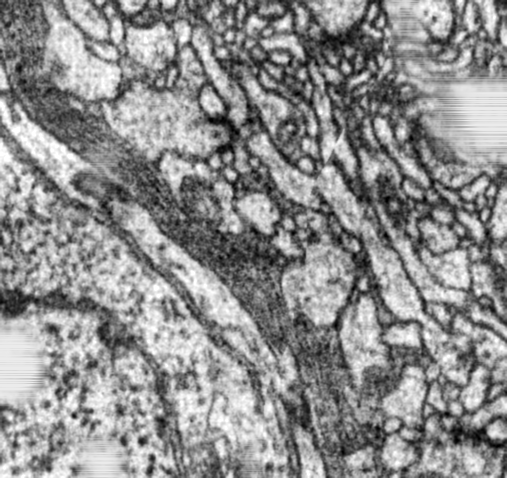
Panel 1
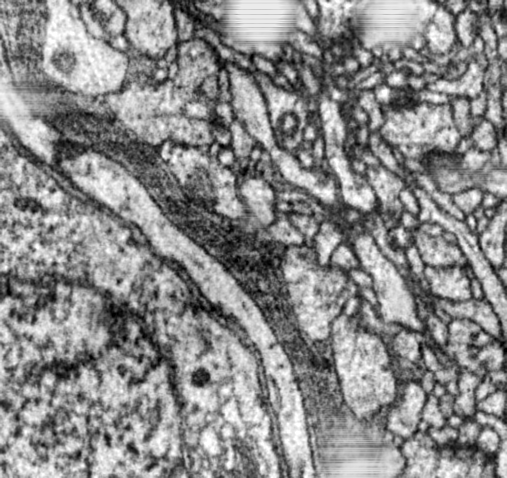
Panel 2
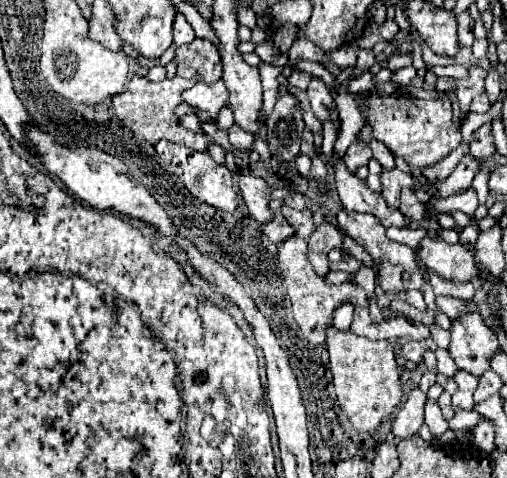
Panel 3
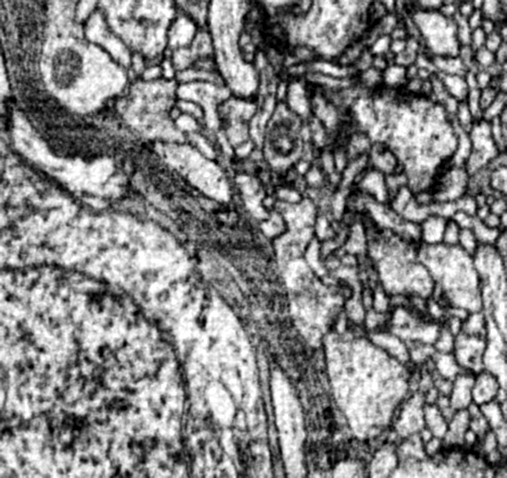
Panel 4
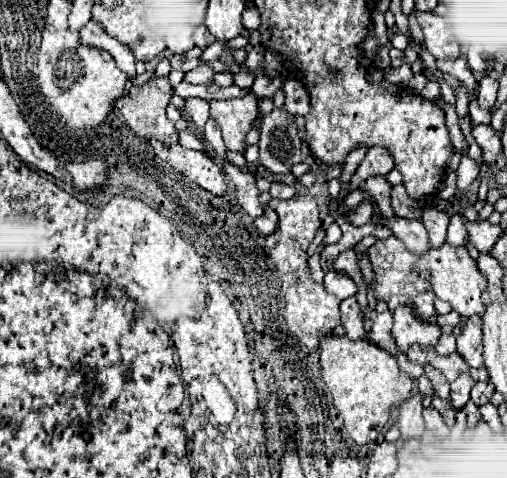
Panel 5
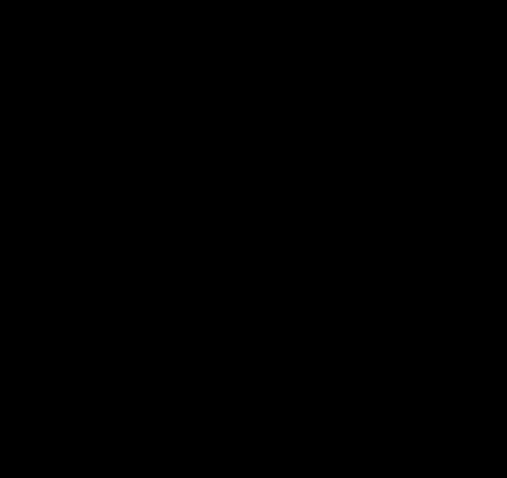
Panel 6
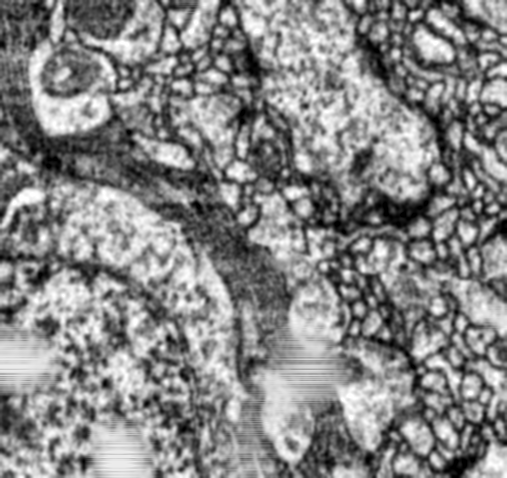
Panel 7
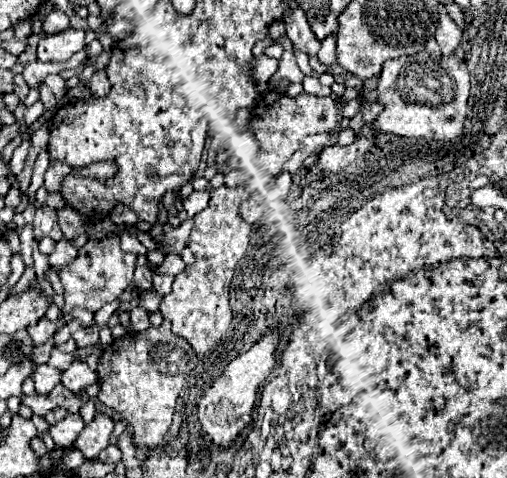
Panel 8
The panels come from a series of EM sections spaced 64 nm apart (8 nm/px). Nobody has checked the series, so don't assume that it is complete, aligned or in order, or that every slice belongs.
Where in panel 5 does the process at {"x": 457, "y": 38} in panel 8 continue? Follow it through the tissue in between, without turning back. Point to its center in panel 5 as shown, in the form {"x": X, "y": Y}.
{"x": 82, "y": 6}

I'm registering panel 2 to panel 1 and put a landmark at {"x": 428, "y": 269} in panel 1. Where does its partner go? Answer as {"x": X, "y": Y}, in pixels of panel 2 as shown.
{"x": 424, "y": 279}

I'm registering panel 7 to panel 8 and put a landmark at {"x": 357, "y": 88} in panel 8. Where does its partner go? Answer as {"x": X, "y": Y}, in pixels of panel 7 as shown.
{"x": 142, "y": 81}

